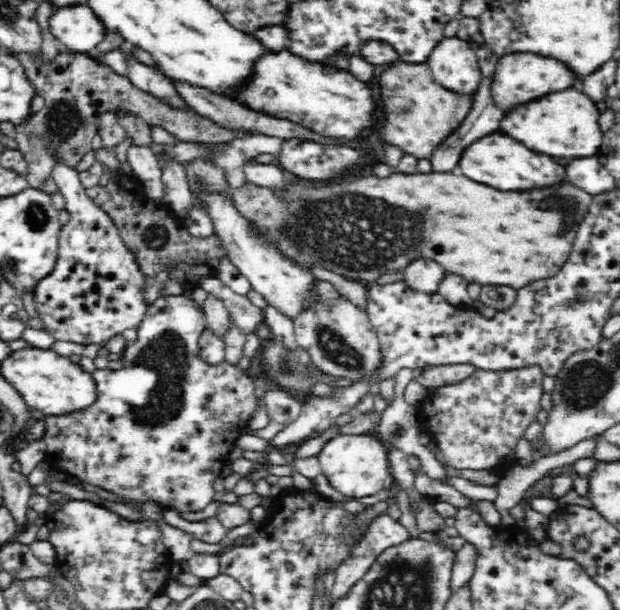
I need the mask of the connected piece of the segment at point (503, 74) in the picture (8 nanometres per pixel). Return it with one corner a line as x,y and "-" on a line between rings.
517,52
501,55
493,76
493,95
503,110
522,103
529,98
537,98
553,91
565,90
575,86
579,74
563,60
553,56
543,56
535,52

